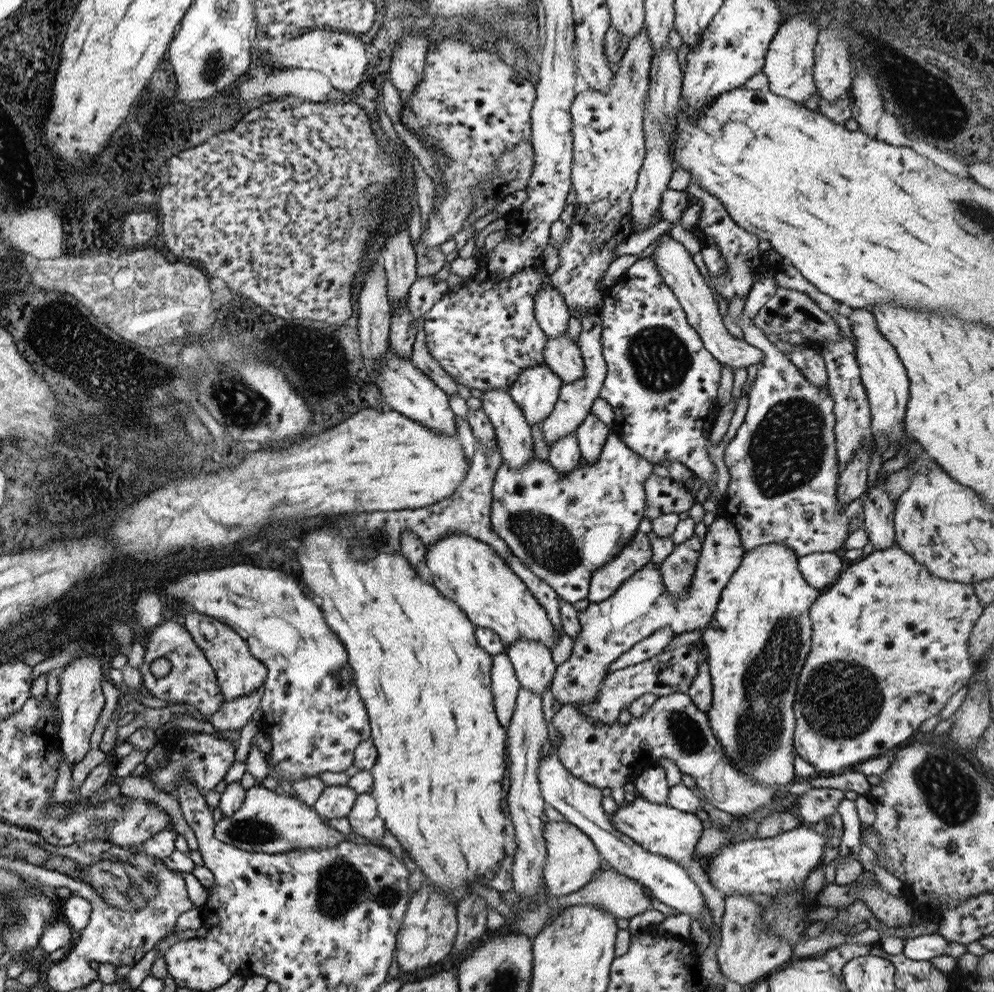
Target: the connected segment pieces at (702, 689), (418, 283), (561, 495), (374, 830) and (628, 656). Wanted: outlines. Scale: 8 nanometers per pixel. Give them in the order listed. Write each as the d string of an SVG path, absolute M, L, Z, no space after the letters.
M700 642L693 644L693 650L700 654L696 673L697 676L693 678L687 693L685 693L693 704L704 713L709 710L711 706L712 692L711 692L711 678L709 678L709 667L707 664L706 648Z
M432 277L417 278L409 287L408 309L417 322L421 322L422 316L449 290L445 281L435 283Z
M610 428L597 460L591 464L580 460L564 475L560 475L548 460L541 461L534 454L518 469L503 463L496 470L490 492L491 529L507 545L509 553L553 589L559 599L581 606L588 595L591 574L611 562L625 544L631 542L644 514L644 482L651 469L652 464L625 447Z
M369 792L356 796L346 819L355 834L374 843L381 841L386 828L383 826L383 820L379 818L377 803Z
M668 626L658 628L653 634L636 642L627 652L624 652L613 662L610 662L607 670L610 673L656 656L657 653L660 653L673 640L674 634Z

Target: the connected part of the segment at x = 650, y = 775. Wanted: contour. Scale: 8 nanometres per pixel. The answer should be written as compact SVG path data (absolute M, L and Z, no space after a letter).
M653 765L641 770L630 786L635 788L642 799L655 804L666 804L668 786L665 772L660 765Z

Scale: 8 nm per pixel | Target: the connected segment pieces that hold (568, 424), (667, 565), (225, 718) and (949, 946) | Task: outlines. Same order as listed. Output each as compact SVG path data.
M600 307L591 309L588 315L578 318L581 330L577 336L576 345L580 351L584 373L581 378L561 385L551 412L539 424L543 432L543 440L545 440L548 448L552 442L558 441L562 436L573 433L581 424L583 417L589 412L593 401L598 397L598 392L604 381L606 364L600 350Z
M691 535L683 543L674 545L673 551L659 564L661 584L672 599L680 599L689 588L699 554L699 540Z
M262 688L239 698L224 701L213 713L207 716L207 721L217 731L240 730L251 718L251 714L257 710Z
M939 933L920 935L903 939L902 953L911 960L929 960L933 956L952 956L957 959L966 953L965 945L958 942L949 942Z

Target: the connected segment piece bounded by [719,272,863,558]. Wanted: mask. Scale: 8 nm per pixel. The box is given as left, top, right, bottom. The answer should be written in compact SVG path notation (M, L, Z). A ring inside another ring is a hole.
M766 273L759 275L759 279L752 284L752 287L748 290L748 295L745 297L744 309L742 314L737 317L736 324L741 328L743 333L744 341L750 344L753 348L761 351L763 353L762 361L758 364L758 369L754 377L753 386L749 391L747 397L748 407L744 416L744 419L740 426L737 428L735 435L725 447L722 461L724 465L728 468L729 473L729 483L727 483L727 489L723 493L719 507L722 508L722 514L719 517L731 520L734 524L735 530L739 535L739 544L743 548L743 552L751 552L753 548L757 548L759 545L763 544L783 544L787 545L787 548L797 556L801 558L813 552L841 552L843 550L843 544L845 543L848 534L847 528L849 528L849 522L853 520L856 516L863 518L863 503L859 499L849 501L842 510L838 507L836 499L836 483L838 482L838 474L840 470L838 469L838 460L836 459L836 448L833 446L835 444L833 427L835 424L834 414L833 414L833 399L828 391L828 386L818 387L814 384L807 382L806 378L801 374L801 371L785 356L779 352L779 348L775 348L770 340L766 339L766 336L760 332L760 330L753 326L751 319L755 316L756 312L762 307L764 302L767 302L769 298L773 296L776 291L776 286L772 281L772 273Z

